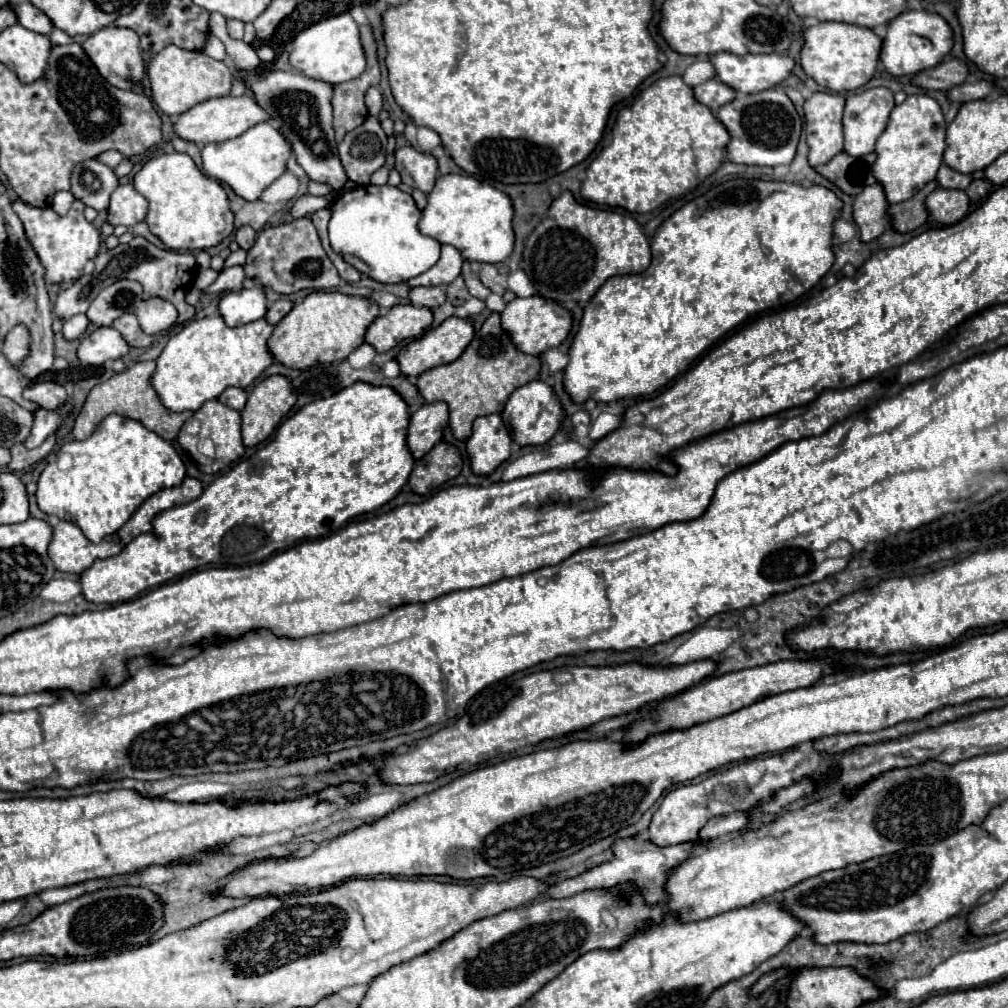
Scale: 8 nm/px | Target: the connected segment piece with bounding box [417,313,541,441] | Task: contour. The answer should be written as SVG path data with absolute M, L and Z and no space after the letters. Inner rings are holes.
M491 313L489 319L479 329L479 333L475 335L475 339L463 351L463 355L453 363L439 365L421 373L417 379L417 387L427 403L447 401L451 415L449 425L453 429L453 435L465 441L471 437L471 425L477 417L501 413L509 395L517 387L535 381L539 377L539 371L541 359L535 355L521 353L513 345L511 335L501 327L501 315Z

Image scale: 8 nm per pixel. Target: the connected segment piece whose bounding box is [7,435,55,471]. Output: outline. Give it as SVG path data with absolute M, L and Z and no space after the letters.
M51 435L43 445L39 445L37 449L28 449L23 443L16 444L10 448L11 461L9 461L9 469L11 471L23 471L29 469L31 465L35 465L37 461L41 461L45 455L51 453L55 445L55 435Z

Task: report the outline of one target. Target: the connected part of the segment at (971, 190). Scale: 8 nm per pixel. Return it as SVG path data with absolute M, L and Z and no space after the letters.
M975 179L965 191L969 193L969 197L973 197L973 203L981 203L987 197L987 193L993 191L993 183L987 179Z

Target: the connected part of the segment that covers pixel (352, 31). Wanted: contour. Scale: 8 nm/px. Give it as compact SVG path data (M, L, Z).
M341 13L337 17L323 19L315 25L311 25L309 29L301 31L293 41L293 53L291 53L289 61L303 75L321 79L321 81L327 81L333 85L359 77L367 67L365 51L363 51L361 37L359 37L359 27L349 13Z

